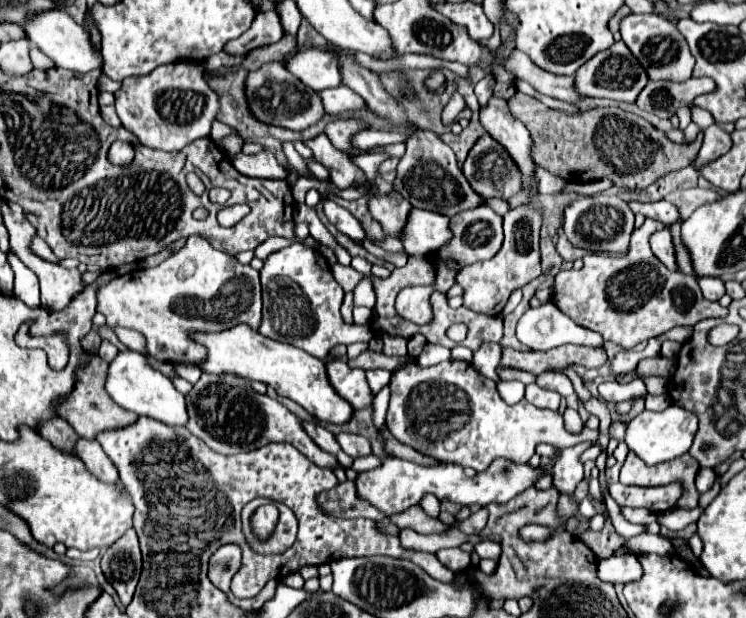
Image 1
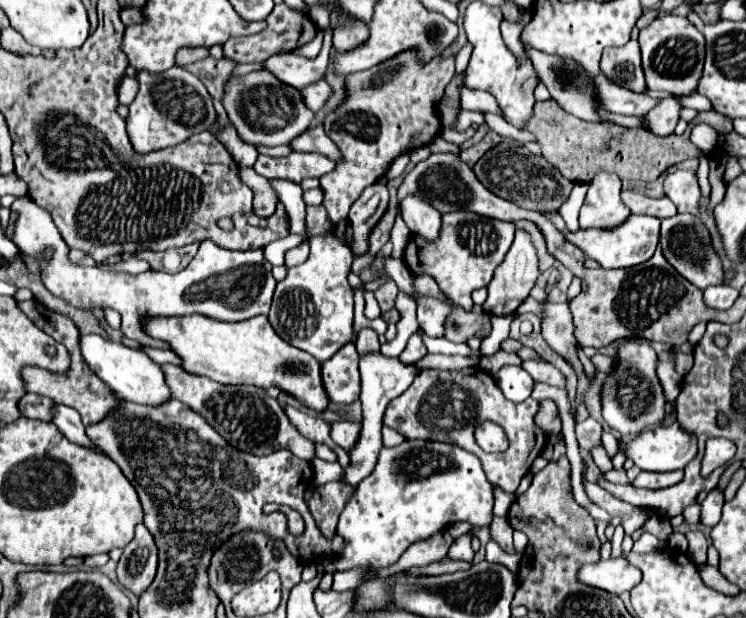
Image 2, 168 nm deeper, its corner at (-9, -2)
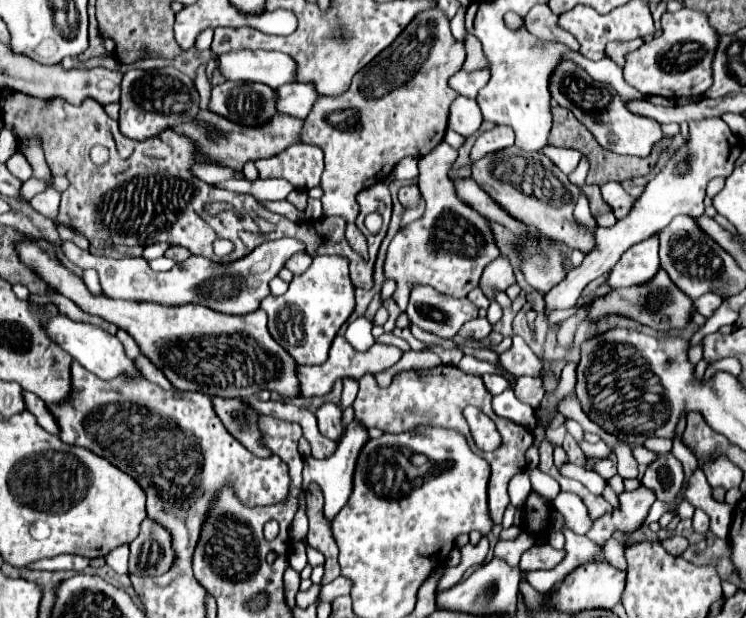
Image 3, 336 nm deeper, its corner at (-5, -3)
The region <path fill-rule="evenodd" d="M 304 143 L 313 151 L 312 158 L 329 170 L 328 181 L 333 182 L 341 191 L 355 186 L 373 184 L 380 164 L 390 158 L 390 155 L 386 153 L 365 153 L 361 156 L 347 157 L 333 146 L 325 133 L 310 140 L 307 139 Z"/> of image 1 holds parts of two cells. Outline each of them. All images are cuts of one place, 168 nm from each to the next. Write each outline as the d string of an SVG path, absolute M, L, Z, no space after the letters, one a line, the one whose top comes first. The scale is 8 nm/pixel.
M325 133L319 134L319 136L310 140L307 139L304 143L313 151L312 158L325 166L326 170L329 170L328 181L333 182L341 191L369 184L363 170L353 164L341 150L335 148Z
M365 153L361 154L361 156L350 156L349 160L351 160L353 164L362 169L368 182L373 184L375 177L379 171L378 168L380 164L382 164L384 160L387 160L387 158L390 158L390 155L386 153Z

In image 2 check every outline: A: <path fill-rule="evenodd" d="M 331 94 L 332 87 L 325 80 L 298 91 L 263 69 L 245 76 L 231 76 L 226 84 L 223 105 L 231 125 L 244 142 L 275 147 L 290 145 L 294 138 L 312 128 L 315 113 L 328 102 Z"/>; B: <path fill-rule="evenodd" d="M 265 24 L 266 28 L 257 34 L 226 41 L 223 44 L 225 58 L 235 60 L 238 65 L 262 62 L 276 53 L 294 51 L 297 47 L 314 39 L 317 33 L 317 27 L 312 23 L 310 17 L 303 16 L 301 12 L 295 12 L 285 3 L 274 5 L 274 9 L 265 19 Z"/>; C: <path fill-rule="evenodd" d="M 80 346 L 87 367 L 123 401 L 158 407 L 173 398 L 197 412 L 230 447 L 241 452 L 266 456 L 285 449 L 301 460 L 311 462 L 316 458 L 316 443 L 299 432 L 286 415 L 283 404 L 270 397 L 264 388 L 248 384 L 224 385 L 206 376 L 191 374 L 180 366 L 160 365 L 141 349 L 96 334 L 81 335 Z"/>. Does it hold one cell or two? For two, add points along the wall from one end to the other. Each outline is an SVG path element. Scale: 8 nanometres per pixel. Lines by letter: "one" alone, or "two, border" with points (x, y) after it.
A: two, border (298, 91), (301, 93), (305, 105), (314, 113)
B: one
C: two, border (162, 365), (165, 381), (169, 385), (172, 397)

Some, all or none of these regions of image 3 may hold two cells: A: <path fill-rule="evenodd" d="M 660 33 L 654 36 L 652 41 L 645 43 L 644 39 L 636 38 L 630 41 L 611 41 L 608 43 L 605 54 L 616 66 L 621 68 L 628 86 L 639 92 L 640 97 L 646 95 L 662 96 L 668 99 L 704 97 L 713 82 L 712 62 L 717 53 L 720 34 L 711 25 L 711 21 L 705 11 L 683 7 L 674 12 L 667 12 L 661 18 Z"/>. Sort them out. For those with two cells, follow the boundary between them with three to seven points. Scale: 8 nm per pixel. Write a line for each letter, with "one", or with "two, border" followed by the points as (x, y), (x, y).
A: two, border (644, 44), (631, 50), (623, 57), (624, 60), (621, 68)

